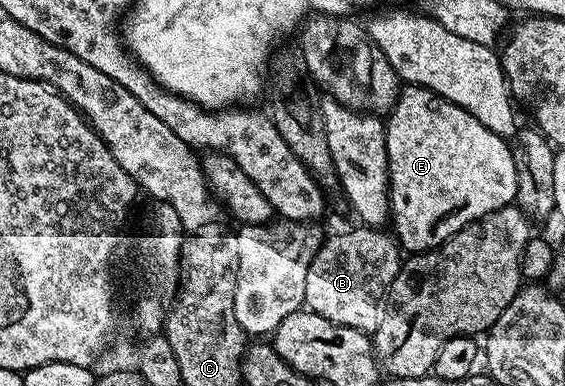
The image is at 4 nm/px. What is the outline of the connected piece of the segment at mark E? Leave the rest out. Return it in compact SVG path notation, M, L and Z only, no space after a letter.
M405 85L387 116L385 144L389 158L389 214L392 234L406 252L420 253L442 247L464 227L510 206L516 197L513 148L487 125L475 121L467 109L442 99L431 89Z

